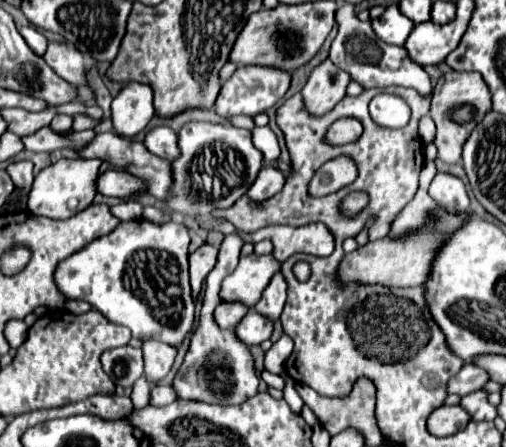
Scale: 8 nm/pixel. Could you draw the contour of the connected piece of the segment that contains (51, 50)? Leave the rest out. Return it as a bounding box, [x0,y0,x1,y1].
[44,42,86,88]

